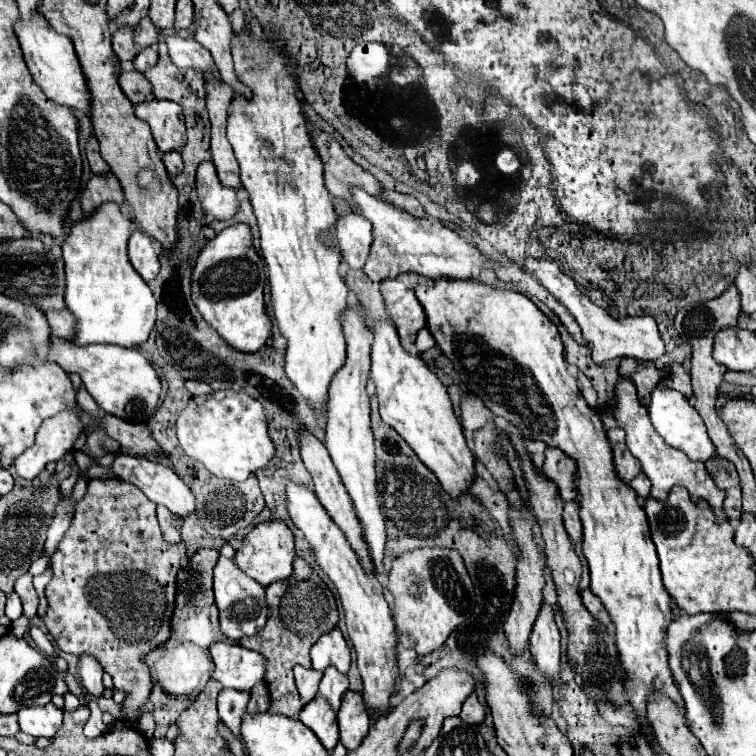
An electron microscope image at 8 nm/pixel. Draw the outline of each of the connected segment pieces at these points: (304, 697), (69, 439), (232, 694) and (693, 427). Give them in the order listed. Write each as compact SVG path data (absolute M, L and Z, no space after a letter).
M294 668L294 678L296 678L296 688L300 694L302 704L308 704L318 696L318 684L322 678L322 672L314 672L312 668Z
M62 412L62 416L54 416L54 420L44 420L38 430L38 440L24 454L16 456L12 468L24 480L34 480L48 462L62 460L74 446L74 440L82 432L82 424L78 424L78 414Z
M222 688L218 696L218 712L224 724L238 736L238 724L242 722L242 712L246 710L248 704L246 692L234 690L232 688Z
M656 386L652 390L648 412L650 412L652 426L664 438L664 442L668 446L672 446L672 448L682 450L690 460L702 460L702 462L706 462L710 456L716 454L714 452L714 444L708 438L708 432L706 432L706 426L704 426L702 418L698 416L698 412L690 406L690 402L680 392L672 390L672 388Z

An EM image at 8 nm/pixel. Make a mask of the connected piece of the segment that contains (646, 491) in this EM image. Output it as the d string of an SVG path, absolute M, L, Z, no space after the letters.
M638 474L632 482L630 488L640 496L640 500L646 500L650 496L650 480L646 478L646 474Z

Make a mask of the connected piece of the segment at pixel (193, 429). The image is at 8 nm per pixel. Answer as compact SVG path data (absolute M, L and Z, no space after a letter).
M218 390L208 396L190 398L178 416L176 434L184 454L218 478L242 482L252 472L264 468L274 456L262 404L252 400L246 392Z

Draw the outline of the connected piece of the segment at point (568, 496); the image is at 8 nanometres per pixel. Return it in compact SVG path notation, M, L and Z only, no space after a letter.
M546 448L546 460L544 460L542 472L546 478L556 482L564 502L576 498L576 486L574 486L576 460L574 458L562 454L558 448Z

